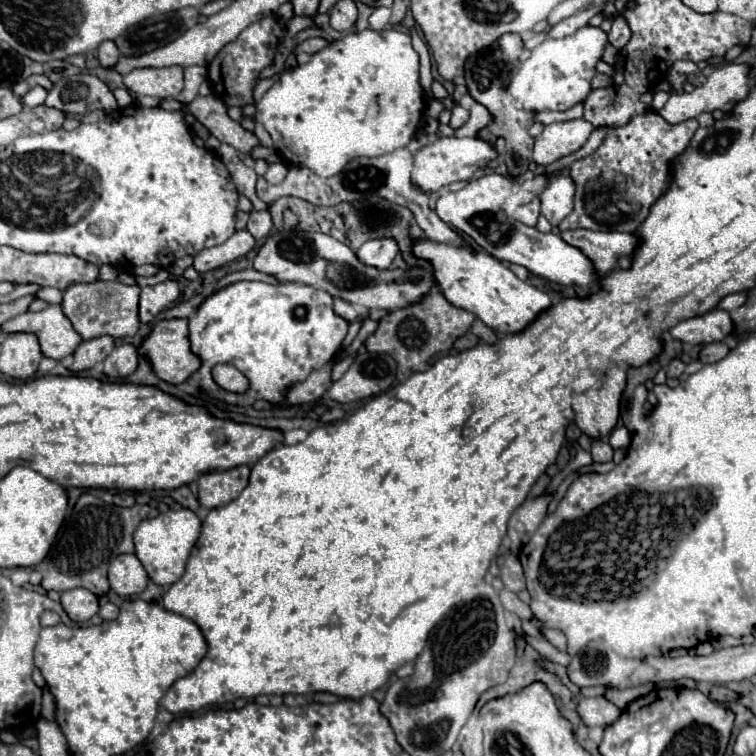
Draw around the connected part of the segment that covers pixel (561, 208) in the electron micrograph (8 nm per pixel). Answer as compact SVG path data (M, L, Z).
M568 175L554 177L548 187L542 191L542 215L550 221L552 227L558 227L560 221L572 211L574 199L574 185Z

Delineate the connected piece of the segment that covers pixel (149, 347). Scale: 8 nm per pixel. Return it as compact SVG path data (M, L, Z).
M162 319L158 321L152 331L142 339L140 347L138 347L138 355L146 357L150 367L154 369L154 373L172 385L180 385L184 383L198 367L200 361L196 355L192 355L190 351L190 341L188 341L188 321L186 319Z

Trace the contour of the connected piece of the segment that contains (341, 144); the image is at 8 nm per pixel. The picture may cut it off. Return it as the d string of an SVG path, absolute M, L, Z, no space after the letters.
M364 29L360 33L348 33L342 39L330 43L328 47L324 47L320 53L316 53L306 65L298 65L294 69L288 69L280 75L280 79L264 93L262 101L256 105L256 121L264 125L264 129L272 135L276 149L288 157L288 161L294 161L294 155L298 159L298 163L310 167L316 175L320 177L332 177L336 173L342 173L346 164L356 157L378 157L390 151L396 151L400 147L406 147L408 141L412 139L412 135L418 131L420 127L420 119L422 119L422 109L426 107L424 101L424 91L418 83L418 53L412 49L410 37L408 33L402 31L394 31L394 29L386 29L386 31L374 31L374 29Z

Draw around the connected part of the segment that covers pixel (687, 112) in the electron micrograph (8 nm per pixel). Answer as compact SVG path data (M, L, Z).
M726 63L726 65L719 65L712 71L712 75L707 76L704 85L696 87L692 93L672 93L668 103L658 111L662 115L662 119L666 119L668 123L676 125L688 119L698 117L700 113L712 113L714 109L720 111L730 111L738 101L742 101L748 95L750 89L750 81L748 81L748 71L750 65L736 65L736 63Z

